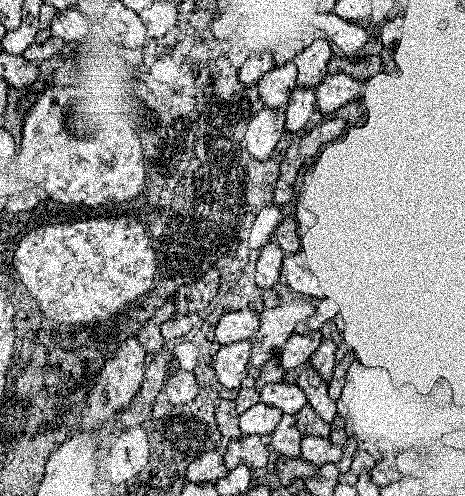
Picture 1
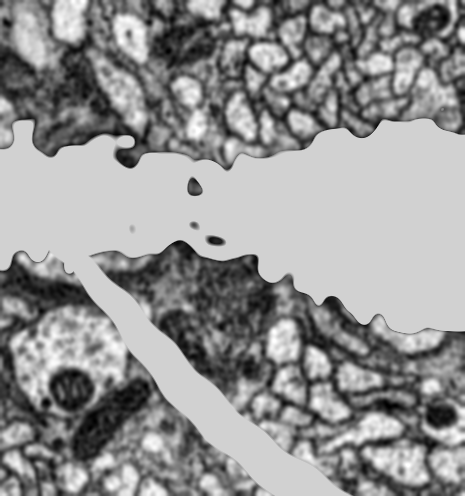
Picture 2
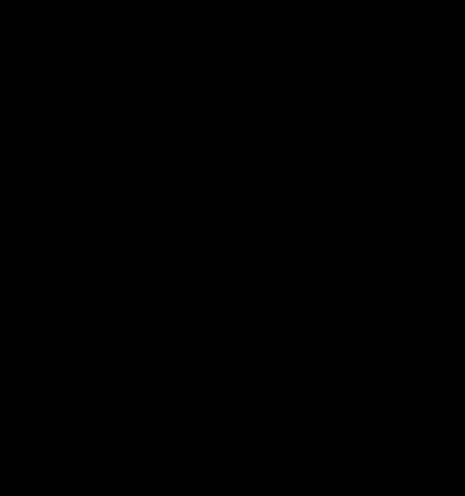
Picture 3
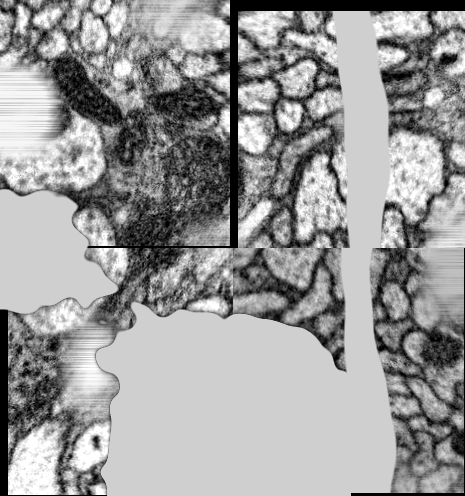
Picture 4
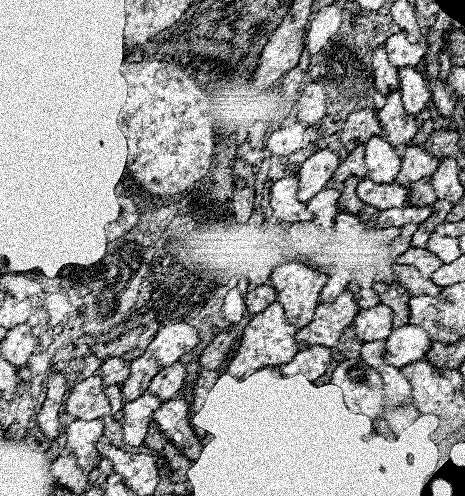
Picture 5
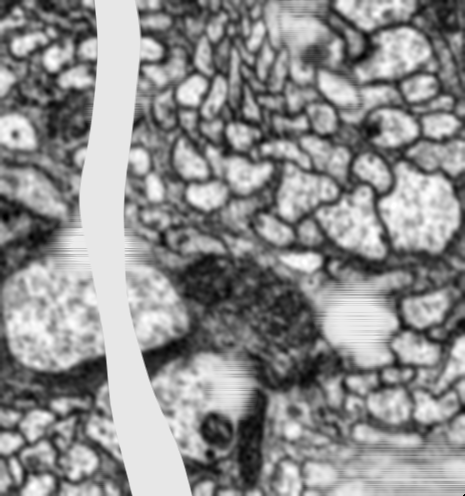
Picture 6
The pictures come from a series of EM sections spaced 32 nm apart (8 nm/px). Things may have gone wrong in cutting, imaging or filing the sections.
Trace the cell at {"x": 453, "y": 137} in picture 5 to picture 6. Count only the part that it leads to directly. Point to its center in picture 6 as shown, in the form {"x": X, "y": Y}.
{"x": 193, "y": 26}

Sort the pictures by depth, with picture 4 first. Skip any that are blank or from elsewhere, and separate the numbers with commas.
4, 1, 6, 2, 5

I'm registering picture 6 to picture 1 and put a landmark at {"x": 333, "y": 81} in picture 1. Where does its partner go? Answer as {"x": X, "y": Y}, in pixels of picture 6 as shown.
{"x": 428, "y": 322}

